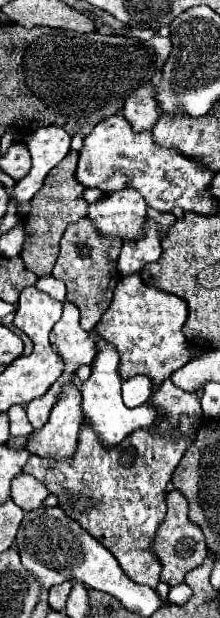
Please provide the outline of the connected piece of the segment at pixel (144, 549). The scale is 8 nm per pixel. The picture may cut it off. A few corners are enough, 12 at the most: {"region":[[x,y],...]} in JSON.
{"region":[[161,382],[159,420],[107,448],[83,422],[71,458],[23,472],[155,588],[165,484],[195,438],[197,392]]}

